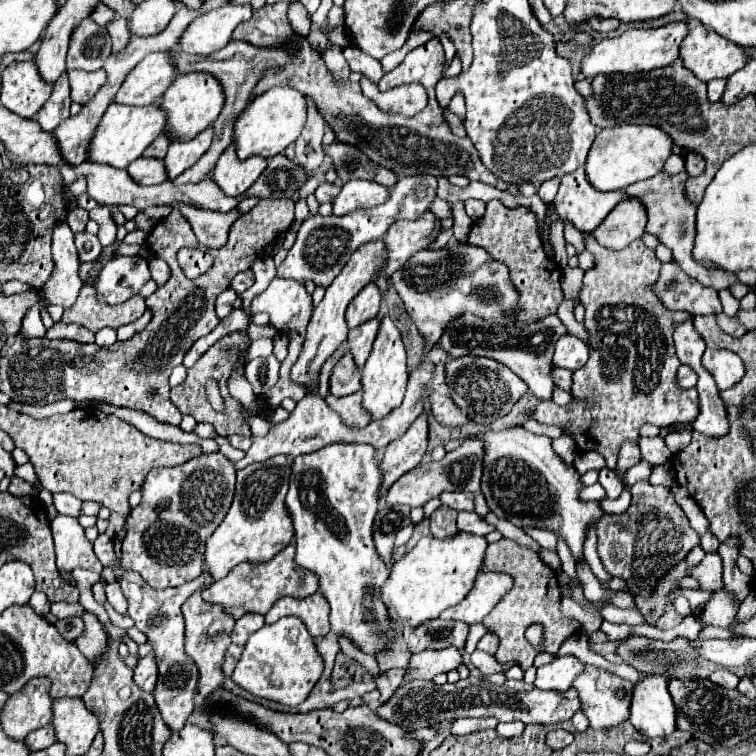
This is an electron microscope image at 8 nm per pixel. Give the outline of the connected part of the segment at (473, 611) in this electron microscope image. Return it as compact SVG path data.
M482 572L474 584L474 590L470 590L470 594L456 606L450 606L440 618L462 620L466 624L482 622L496 602L502 600L502 594L510 590L510 586L514 586L514 578L510 578L510 574Z

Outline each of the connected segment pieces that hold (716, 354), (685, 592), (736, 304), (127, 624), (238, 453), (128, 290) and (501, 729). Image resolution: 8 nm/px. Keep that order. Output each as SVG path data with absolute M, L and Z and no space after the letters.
M706 348L702 356L702 364L712 372L720 390L728 390L730 386L736 386L746 372L744 362L738 358L738 354L730 350Z
M681 588L676 592L672 592L672 594L668 594L668 600L672 602L674 598L679 596L688 598L688 602L690 602L690 606L692 606L692 614L696 614L696 612L704 606L704 602L710 598L710 593L702 590Z
M724 289L718 292L723 312L730 316L734 317L736 316L739 308L740 308L740 302L737 300L728 289Z
M106 604L106 612L108 612L108 616L110 616L110 622L116 626L116 628L122 628L122 630L128 630L128 628L132 628L134 626L134 622L132 622L132 618L126 614L118 614L110 604Z
M218 436L218 438L216 438L216 442L220 444L220 452L222 452L230 462L238 462L238 460L242 460L242 458L244 458L244 452L242 452L242 450L232 448L232 446L226 442L226 438Z
M118 256L110 260L98 278L98 300L106 304L118 304L138 294L138 290L150 280L148 260L140 256Z
M510 722L510 724L498 724L498 734L500 736L518 736L524 732L524 724L522 722Z

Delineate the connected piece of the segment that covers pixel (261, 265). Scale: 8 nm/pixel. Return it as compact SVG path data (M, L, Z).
M268 255L258 256L251 269L254 272L255 283L252 287L246 290L246 292L241 294L243 301L242 308L244 308L244 311L249 311L254 296L263 292L276 276L276 266L273 258Z

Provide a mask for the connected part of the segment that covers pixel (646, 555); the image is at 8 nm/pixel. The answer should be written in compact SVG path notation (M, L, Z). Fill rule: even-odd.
M636 482L632 488L632 506L624 514L602 516L596 524L598 556L610 576L624 578L632 596L648 596L656 580L680 562L696 544L698 534L690 528L684 510L674 502L670 488L652 486L650 482Z

